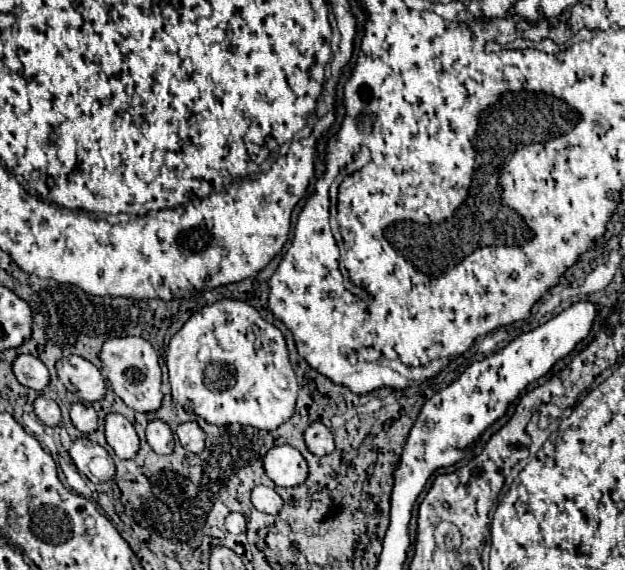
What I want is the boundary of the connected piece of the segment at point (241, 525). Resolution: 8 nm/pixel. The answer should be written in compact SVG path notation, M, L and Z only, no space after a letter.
M230 513L226 517L226 529L230 533L244 533L246 531L246 517L242 513Z

